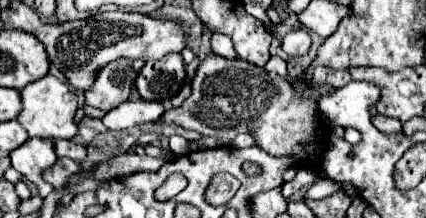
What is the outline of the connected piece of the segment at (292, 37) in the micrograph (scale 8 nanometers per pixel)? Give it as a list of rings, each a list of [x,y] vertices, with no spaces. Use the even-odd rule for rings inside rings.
[[[292,30],[282,38],[282,50],[288,56],[304,56],[310,50],[310,34],[306,30]]]

